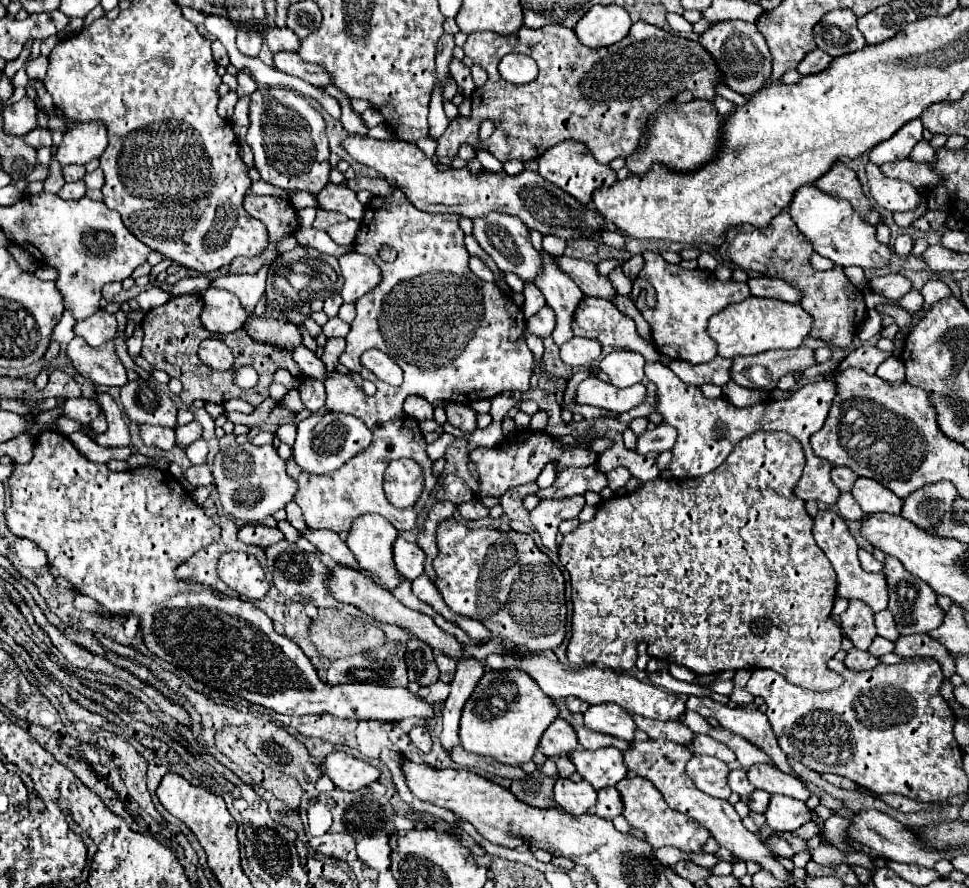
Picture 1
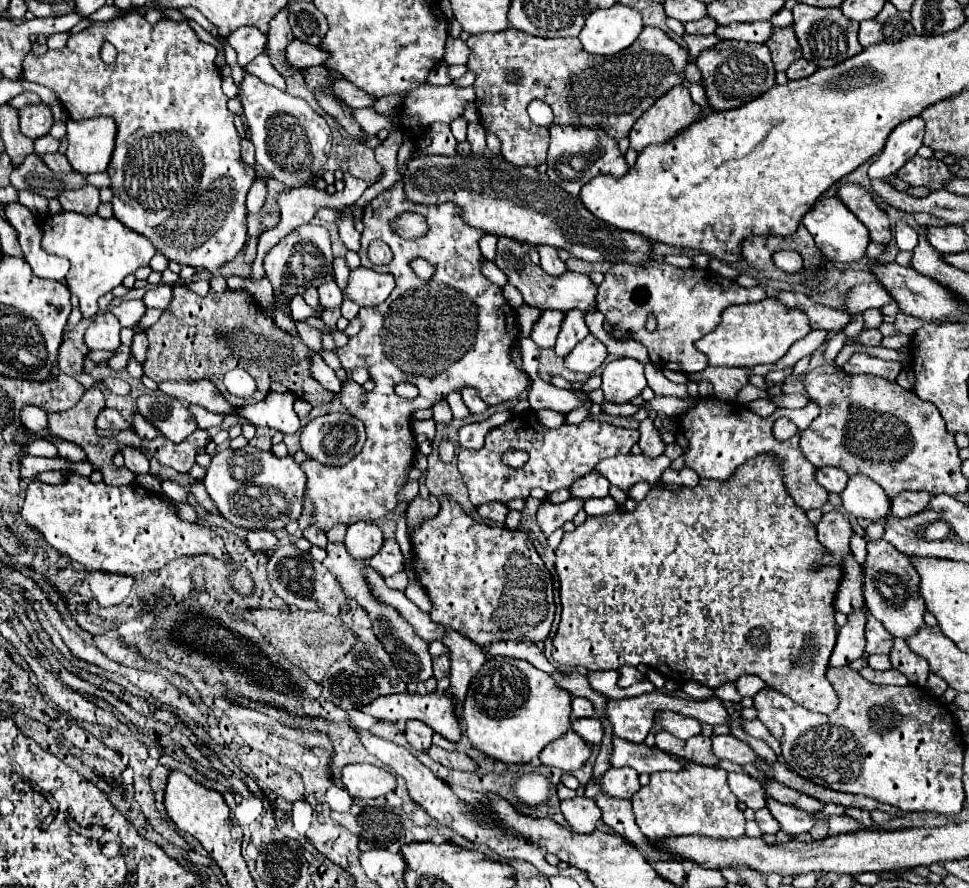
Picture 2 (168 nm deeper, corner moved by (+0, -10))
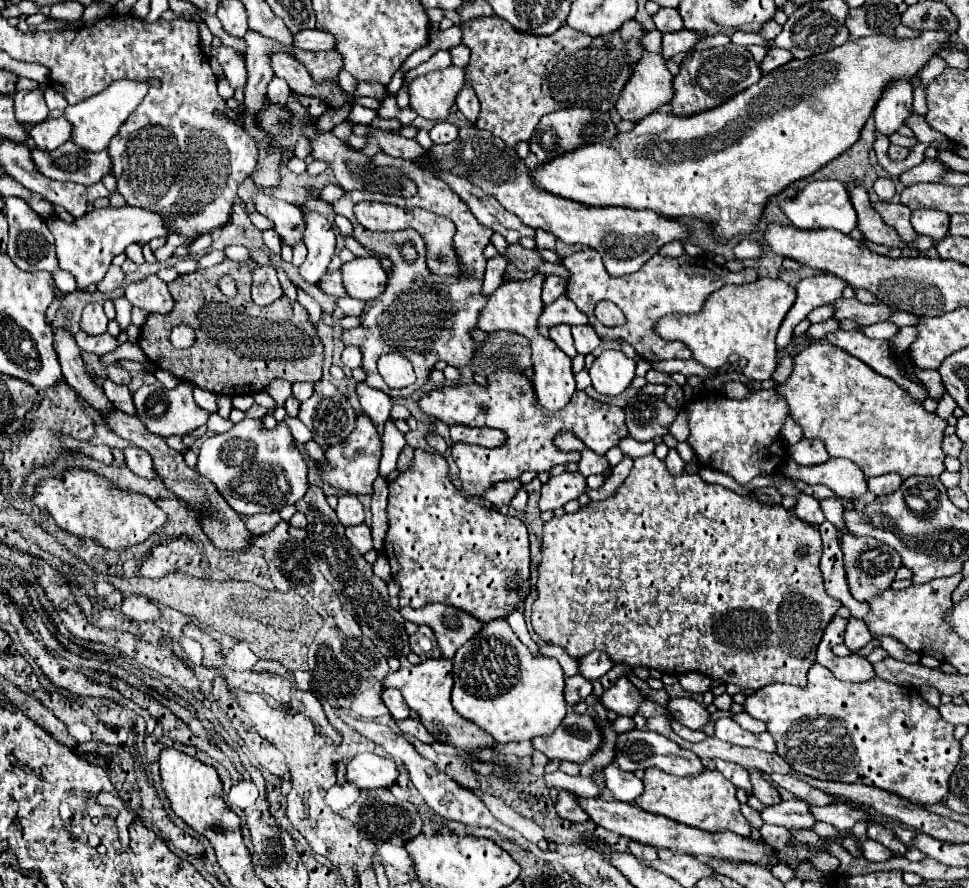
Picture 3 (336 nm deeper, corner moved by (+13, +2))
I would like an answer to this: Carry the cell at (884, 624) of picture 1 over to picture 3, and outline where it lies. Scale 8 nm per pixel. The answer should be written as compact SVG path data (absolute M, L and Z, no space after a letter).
M850 617L848 627L846 627L846 637L844 637L844 645L850 649L850 653L858 653L870 639L872 639L872 635L870 635L868 627L864 625L864 621Z

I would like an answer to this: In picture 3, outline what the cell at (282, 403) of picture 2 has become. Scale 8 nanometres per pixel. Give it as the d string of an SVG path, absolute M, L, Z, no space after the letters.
M286 417L284 419L288 425L290 425L290 429L292 429L292 435L296 437L296 441L300 441L300 443L308 443L308 441L312 441L312 435L310 435L310 431L298 421L298 419L290 419L290 417Z

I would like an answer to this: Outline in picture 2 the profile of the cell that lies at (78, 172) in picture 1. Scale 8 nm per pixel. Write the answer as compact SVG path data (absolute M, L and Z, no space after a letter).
M61 153L43 155L41 159L43 159L43 161L45 161L45 165L47 165L51 171L55 171L55 173L65 173L65 175L73 173L73 167L69 165L69 161L67 161L67 159L65 159Z

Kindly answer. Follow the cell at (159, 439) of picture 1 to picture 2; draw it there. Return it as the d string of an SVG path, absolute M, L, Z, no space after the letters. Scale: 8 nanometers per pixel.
M135 413L135 417L133 417L133 427L135 427L137 435L139 435L141 439L147 439L147 441L157 439L157 437L161 435L161 433L157 433L157 429L153 429L153 425L151 425L149 421L145 421L139 413Z

